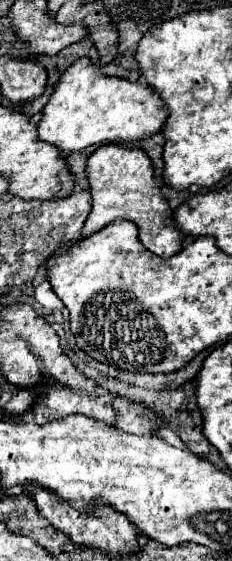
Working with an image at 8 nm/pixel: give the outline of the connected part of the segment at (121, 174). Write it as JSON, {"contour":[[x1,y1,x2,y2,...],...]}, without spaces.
{"contour":[[116,143,102,145,88,157,86,173,92,187,92,213,84,223,82,237,100,231,114,219,128,219,138,225,140,241,158,257,168,259,182,251,186,235,178,229,162,189,154,183,154,167,146,151,138,147,122,147]]}

